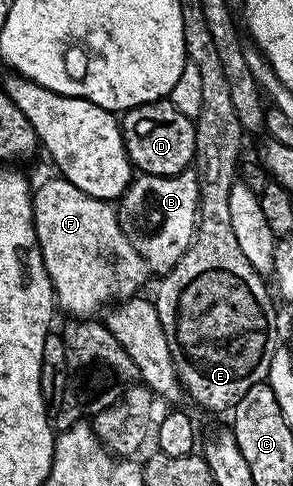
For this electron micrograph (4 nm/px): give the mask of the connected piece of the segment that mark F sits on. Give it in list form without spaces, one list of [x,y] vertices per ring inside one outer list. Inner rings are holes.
[[[53,175],[50,181],[43,182],[38,189],[36,186],[32,195],[37,246],[41,248],[41,258],[53,284],[55,305],[60,312],[62,309],[63,312],[69,313],[65,315],[73,319],[89,319],[97,315],[97,312],[100,314],[106,307],[112,306],[115,299],[136,297],[144,290],[141,288],[145,285],[145,276],[150,276],[151,270],[135,251],[135,247],[131,247],[121,226],[121,220],[117,218],[116,208],[110,202],[95,199],[87,195],[87,191],[79,191],[75,183],[60,175]]]

